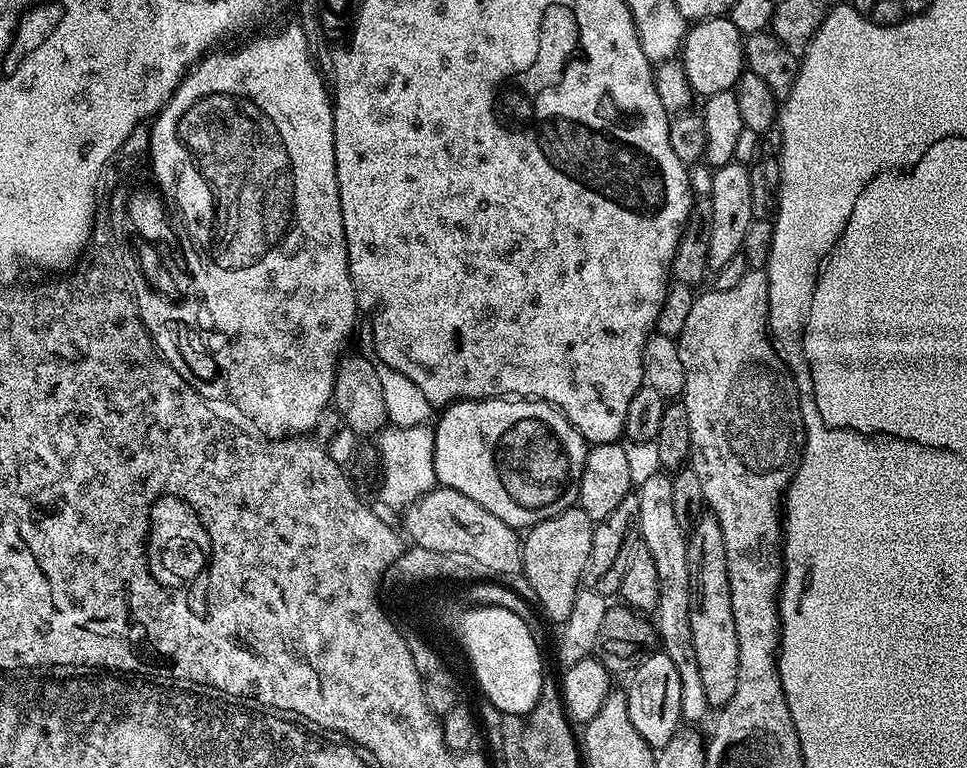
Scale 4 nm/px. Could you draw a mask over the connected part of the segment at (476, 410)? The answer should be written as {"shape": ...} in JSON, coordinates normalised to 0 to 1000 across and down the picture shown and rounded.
{"shape":[[[510,518],[507,521],[472,521],[462,527],[459,536],[450,548],[448,602],[451,613],[451,624],[458,634],[465,638],[474,638],[474,643],[482,643],[482,648],[490,648],[494,659],[507,664],[511,674],[519,674],[529,688],[545,690],[551,688],[556,680],[565,674],[573,674],[584,667],[586,661],[593,660],[599,652],[600,641],[585,638],[581,651],[575,651],[558,664],[544,664],[529,654],[523,635],[517,630],[515,617],[511,615],[509,602],[509,583],[515,570],[515,565],[525,557],[529,549],[536,547],[538,539],[546,542],[560,542],[552,534],[558,531],[558,521],[549,518]]]}

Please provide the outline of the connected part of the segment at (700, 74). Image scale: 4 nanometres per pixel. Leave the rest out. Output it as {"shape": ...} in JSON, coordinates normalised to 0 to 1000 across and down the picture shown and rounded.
{"shape":[[[752,20],[719,27],[707,47],[707,61],[703,64],[701,77],[707,85],[713,112],[721,126],[731,128],[738,122],[756,120],[771,89],[769,47],[763,34],[753,26]]]}

